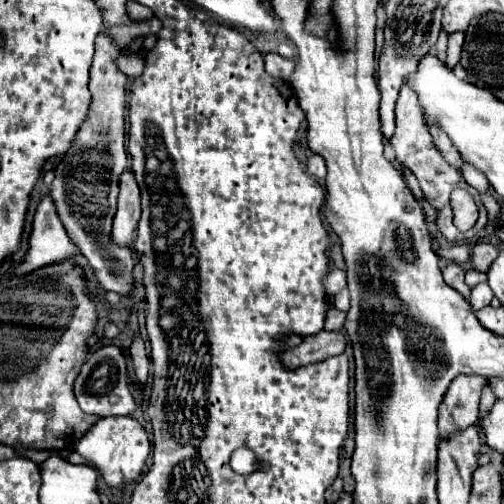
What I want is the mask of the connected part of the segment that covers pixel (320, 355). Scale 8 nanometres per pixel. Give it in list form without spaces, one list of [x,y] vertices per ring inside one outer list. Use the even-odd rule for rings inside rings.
[[[319,331],[303,337],[303,343],[281,353],[281,363],[287,369],[297,369],[315,361],[323,361],[345,351],[345,335],[339,331]]]

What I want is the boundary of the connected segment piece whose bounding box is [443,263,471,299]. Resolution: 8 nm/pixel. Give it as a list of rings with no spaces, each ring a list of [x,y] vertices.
[[[447,263],[447,265],[443,267],[443,277],[445,277],[445,281],[447,281],[453,289],[457,289],[465,299],[469,297],[471,289],[469,289],[469,287],[465,285],[465,281],[463,281],[465,269],[463,269],[459,263]]]

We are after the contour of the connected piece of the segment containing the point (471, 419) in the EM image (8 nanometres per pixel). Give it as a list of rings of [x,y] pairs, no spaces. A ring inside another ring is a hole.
[[[477,375],[457,377],[457,381],[453,381],[449,393],[445,395],[445,401],[441,403],[441,413],[439,413],[441,437],[449,439],[455,433],[477,423],[479,397],[481,397],[481,387],[485,383],[487,379]]]

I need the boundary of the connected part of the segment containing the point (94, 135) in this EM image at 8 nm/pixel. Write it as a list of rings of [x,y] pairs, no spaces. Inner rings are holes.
[[[109,35],[97,37],[93,71],[91,71],[91,81],[89,81],[89,89],[93,95],[89,115],[87,115],[87,121],[77,131],[73,149],[65,155],[65,161],[61,161],[55,169],[57,177],[51,185],[51,197],[57,205],[57,211],[59,211],[57,215],[61,217],[71,241],[81,249],[81,253],[87,257],[89,265],[95,269],[95,277],[101,283],[101,287],[105,291],[115,291],[121,297],[127,297],[135,289],[133,251],[129,247],[119,247],[117,243],[111,241],[111,225],[113,225],[113,217],[117,211],[119,177],[127,167],[127,153],[125,153],[125,85],[127,85],[127,75],[119,73],[119,69],[115,65],[117,55],[119,55],[119,49],[115,47],[115,43]]]

